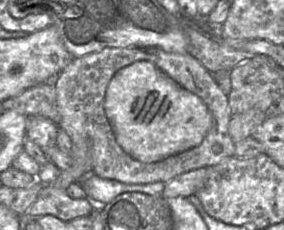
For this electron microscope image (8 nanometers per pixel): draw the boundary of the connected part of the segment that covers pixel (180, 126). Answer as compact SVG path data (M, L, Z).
M149 61L134 62L115 73L107 86L104 108L117 143L143 163L158 162L199 145L212 125L211 112L203 100Z

